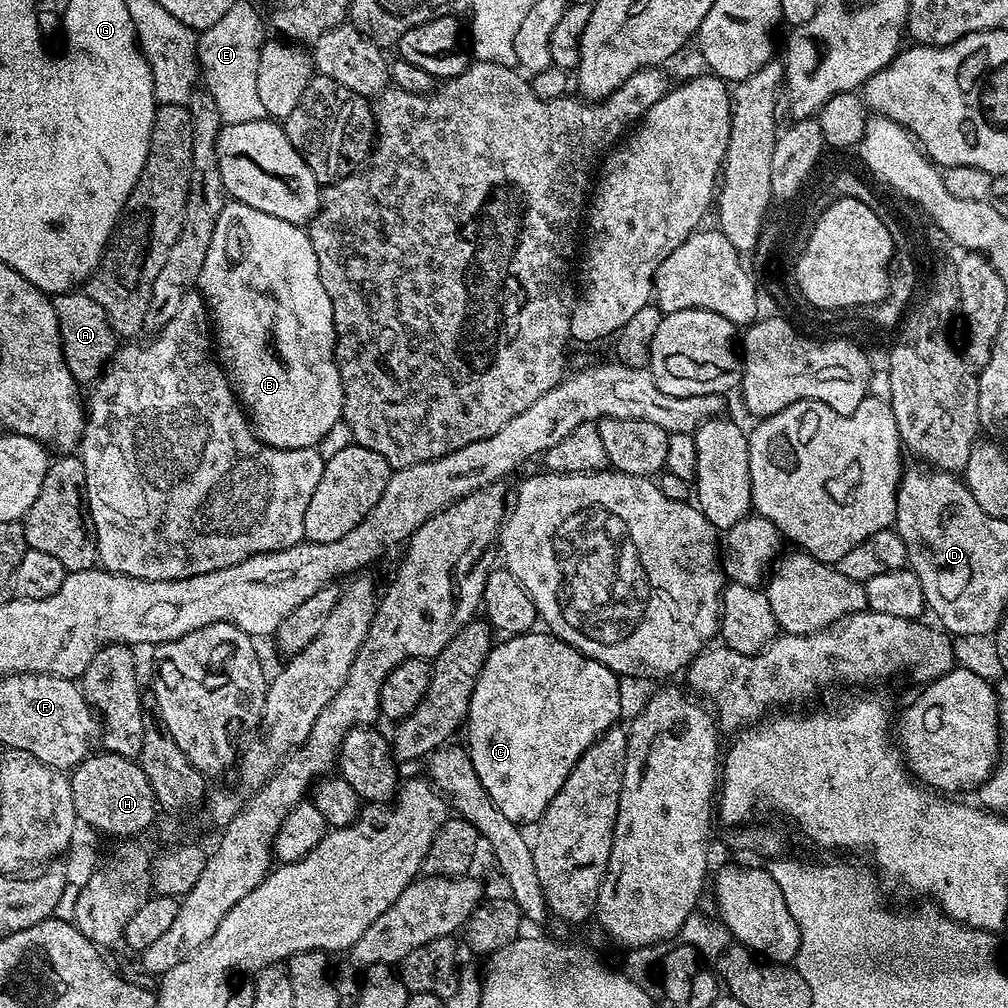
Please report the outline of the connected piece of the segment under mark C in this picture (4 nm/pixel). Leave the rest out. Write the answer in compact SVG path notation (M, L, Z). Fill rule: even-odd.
M533 630L501 641L490 650L470 698L466 747L474 762L474 774L478 774L478 782L482 782L494 806L498 806L510 822L532 826L544 815L554 794L562 790L562 782L566 782L578 758L619 721L616 719L620 716L621 681L616 673L602 666L602 662L582 654L547 631Z

